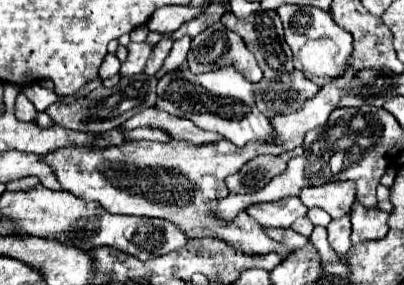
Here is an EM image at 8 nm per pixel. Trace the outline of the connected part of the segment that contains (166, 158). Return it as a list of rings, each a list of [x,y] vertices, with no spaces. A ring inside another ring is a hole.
[[[350,68],[342,78],[336,78],[334,82],[322,86],[320,92],[314,98],[308,98],[308,102],[298,112],[288,116],[272,116],[270,126],[276,132],[274,142],[250,142],[240,148],[228,140],[210,144],[192,144],[184,140],[162,144],[140,140],[102,150],[56,150],[46,154],[44,160],[54,168],[56,178],[64,186],[64,190],[76,194],[78,198],[84,198],[86,202],[100,202],[112,214],[162,218],[172,222],[190,238],[212,236],[232,244],[234,248],[242,248],[244,254],[268,254],[270,250],[274,250],[282,258],[286,258],[290,250],[284,244],[268,238],[248,214],[238,214],[232,222],[216,220],[216,216],[212,216],[212,212],[216,212],[214,208],[218,200],[228,196],[224,178],[238,172],[248,160],[256,158],[258,154],[282,154],[284,150],[302,146],[304,134],[308,130],[326,124],[330,112],[338,106],[354,74],[356,72]]]

